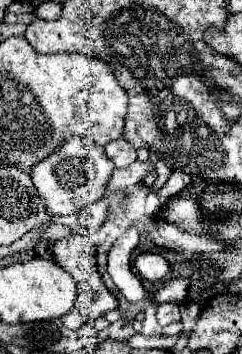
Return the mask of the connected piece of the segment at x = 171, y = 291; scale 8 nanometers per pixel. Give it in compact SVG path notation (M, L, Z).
M171 279L159 287L159 291L153 295L157 303L175 303L185 299L185 289L187 289L187 279Z

